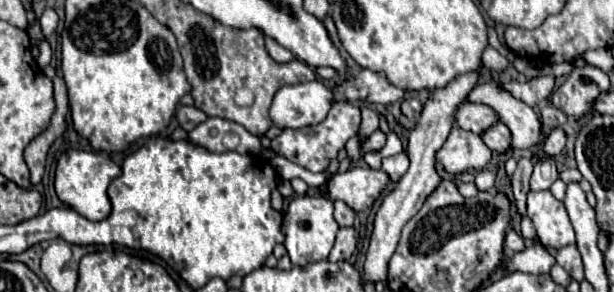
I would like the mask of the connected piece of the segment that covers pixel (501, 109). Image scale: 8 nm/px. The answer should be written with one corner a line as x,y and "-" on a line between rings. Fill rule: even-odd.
489,82
477,86
469,94
471,102
481,102
491,106
501,122
505,122
513,134
513,148
529,150
545,142
545,132
541,128
541,120
531,106
513,98
509,92
501,90
497,82

